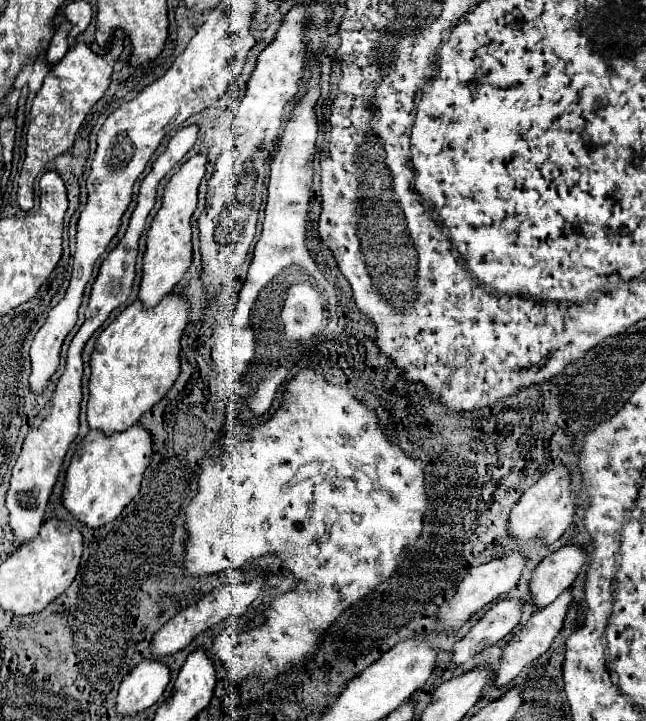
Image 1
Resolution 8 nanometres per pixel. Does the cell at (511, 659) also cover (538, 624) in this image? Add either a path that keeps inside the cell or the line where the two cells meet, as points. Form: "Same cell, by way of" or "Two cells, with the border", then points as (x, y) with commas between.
Same cell, by way of (527, 642)

